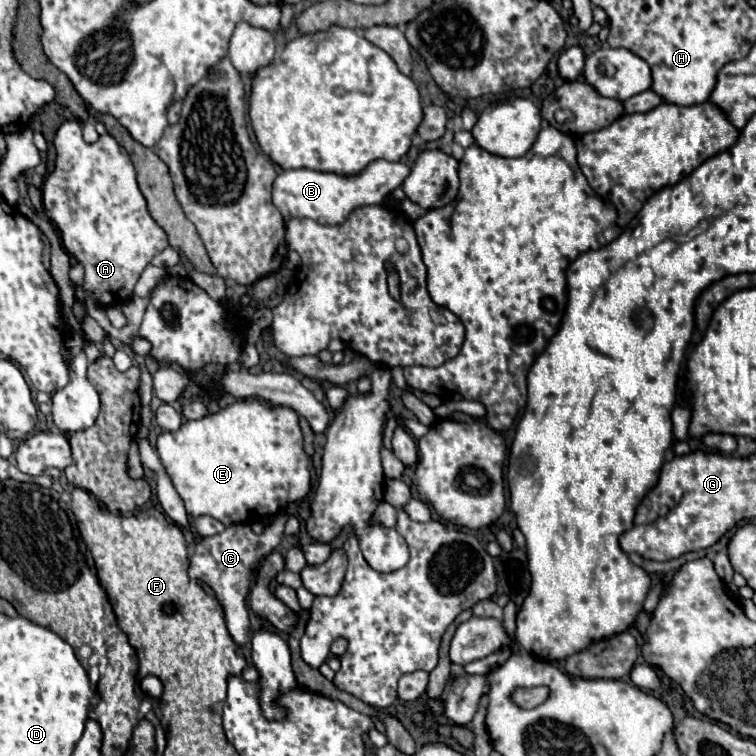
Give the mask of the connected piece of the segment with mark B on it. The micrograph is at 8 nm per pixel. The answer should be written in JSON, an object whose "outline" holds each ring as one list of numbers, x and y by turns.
{"outline":[[382,159,370,163,364,171,356,175,338,175,338,173,324,173,314,169,282,171,274,181,272,201,284,219,308,217,324,225,338,225,344,223,354,209,382,203,392,189,402,185,408,173,410,167,406,163,392,163]]}

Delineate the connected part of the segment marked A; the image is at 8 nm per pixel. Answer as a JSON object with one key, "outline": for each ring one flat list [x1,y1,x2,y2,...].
{"outline":[[66,121,58,129,54,145,56,167,42,187,44,211,58,227,66,251,72,253,76,261,84,265,84,293,100,307,124,305,134,297,134,285,140,279,144,267,150,263,150,259,168,247,168,237,150,217,146,201,136,185,136,173,128,159,128,153,116,143,112,135,104,133,96,143,88,145,82,139,82,125,78,121]]}

